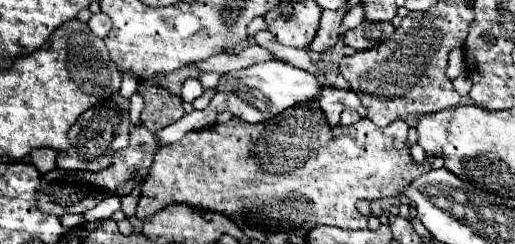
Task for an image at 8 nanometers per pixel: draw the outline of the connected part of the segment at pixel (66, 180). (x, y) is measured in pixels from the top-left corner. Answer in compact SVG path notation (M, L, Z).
M137 124L131 130L129 146L123 150L117 150L113 164L109 168L105 168L101 172L81 172L81 170L69 172L69 170L55 168L55 170L43 174L39 180L39 188L37 188L37 208L43 214L53 214L53 216L61 218L71 212L83 214L89 208L95 208L107 196L113 196L113 194L125 196L135 186L131 182L141 182L147 178L149 168L153 164L155 150L157 150L157 138L143 124Z

